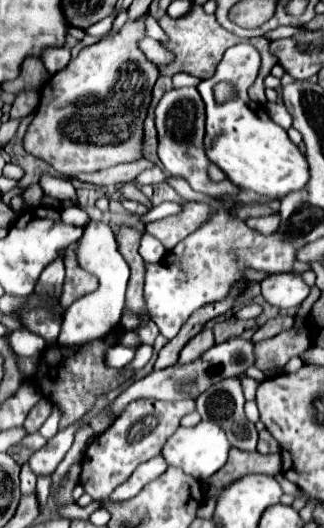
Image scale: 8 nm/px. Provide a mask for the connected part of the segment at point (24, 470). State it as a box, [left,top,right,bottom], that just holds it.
[19,462,37,494]

